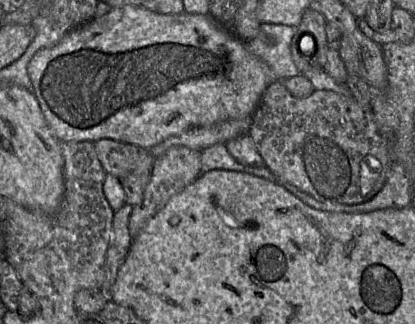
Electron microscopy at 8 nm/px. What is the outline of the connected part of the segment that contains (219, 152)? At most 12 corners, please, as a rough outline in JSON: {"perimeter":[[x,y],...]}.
{"perimeter":[[225,144],[201,151],[201,174],[223,169],[249,173],[273,182],[264,165],[239,163]]}

